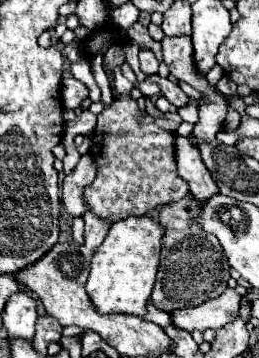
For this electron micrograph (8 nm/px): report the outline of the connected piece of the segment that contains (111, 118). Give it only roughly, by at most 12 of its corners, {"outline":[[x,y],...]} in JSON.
{"outline":[[131,95],[97,115],[93,213],[147,215],[189,193],[175,135]]}

